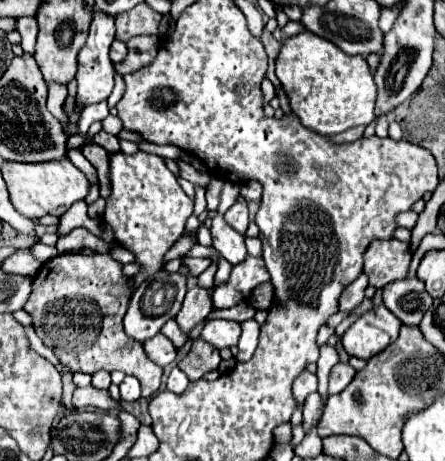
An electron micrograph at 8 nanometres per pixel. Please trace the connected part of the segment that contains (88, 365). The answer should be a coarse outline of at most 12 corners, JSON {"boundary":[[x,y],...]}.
{"boundary":[[64,253],[24,311],[72,373],[120,369],[160,387],[126,337],[128,277],[110,255]]}

